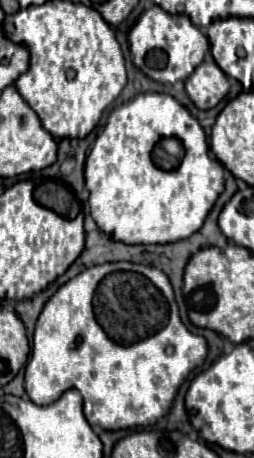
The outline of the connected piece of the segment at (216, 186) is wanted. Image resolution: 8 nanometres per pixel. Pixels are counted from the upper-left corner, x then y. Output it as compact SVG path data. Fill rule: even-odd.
M140 93L112 111L104 131L98 135L86 157L90 213L96 225L114 241L126 245L174 243L190 237L202 227L218 195L224 191L222 173L222 165L210 155L204 129L186 107L182 107L172 95Z

